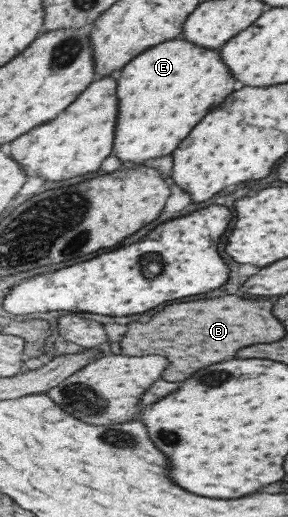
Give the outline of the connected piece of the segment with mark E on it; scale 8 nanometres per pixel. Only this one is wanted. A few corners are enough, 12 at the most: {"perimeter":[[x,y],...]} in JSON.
{"perimeter":[[185,37],[118,73],[115,156],[172,155],[236,90]]}

